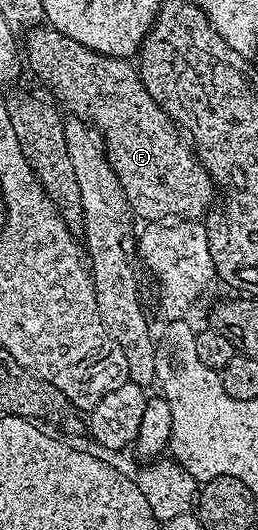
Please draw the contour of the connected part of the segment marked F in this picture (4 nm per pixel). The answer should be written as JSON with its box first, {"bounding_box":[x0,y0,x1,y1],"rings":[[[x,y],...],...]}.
{"bounding_box":[23,25,215,221],"rings":[[[38,25],[32,28],[28,35],[29,40],[26,43],[24,40],[23,43],[28,70],[30,67],[41,78],[38,80],[52,91],[58,104],[66,108],[69,106],[76,118],[89,123],[101,134],[111,169],[115,169],[115,177],[119,177],[119,185],[127,197],[129,210],[138,220],[139,218],[143,219],[142,221],[200,220],[214,206],[215,188],[212,177],[197,160],[197,153],[181,128],[160,107],[155,97],[147,93],[140,70],[134,64],[132,67],[129,59],[116,59],[110,55],[95,53],[87,49],[87,45],[71,41],[71,37],[59,33],[48,25]]]}

